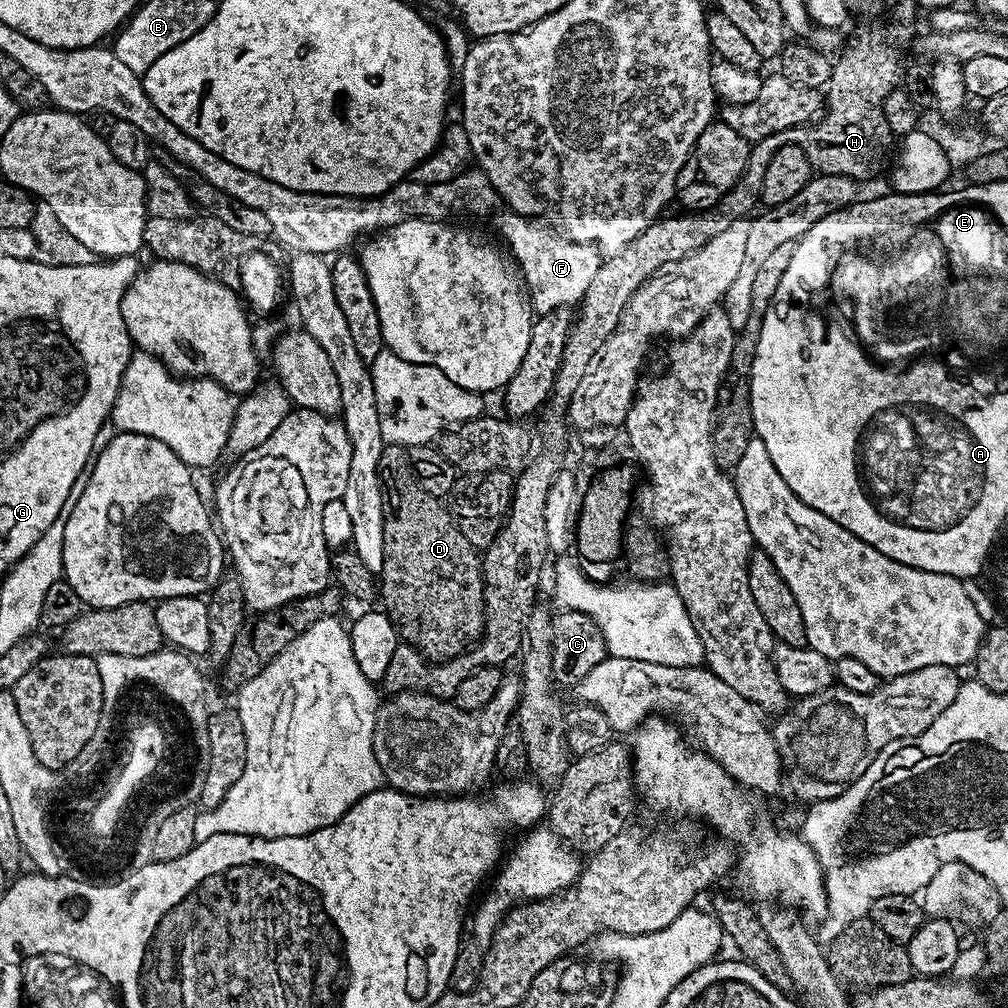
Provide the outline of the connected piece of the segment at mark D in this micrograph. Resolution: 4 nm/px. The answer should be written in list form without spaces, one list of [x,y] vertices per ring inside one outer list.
[[[385,444],[378,474],[382,486],[384,503],[384,556],[379,561],[378,596],[396,626],[401,639],[432,662],[448,660],[460,655],[473,642],[480,639],[484,631],[484,569],[482,556],[468,541],[466,534],[458,530],[452,513],[444,508],[437,497],[426,494],[412,473],[408,461],[408,449],[403,444]]]

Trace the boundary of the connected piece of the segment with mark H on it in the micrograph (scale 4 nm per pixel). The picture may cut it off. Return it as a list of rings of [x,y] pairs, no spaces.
[[[876,40],[876,44],[860,44],[856,52],[841,51],[838,56],[840,61],[837,59],[833,63],[832,78],[826,88],[826,111],[819,123],[803,129],[804,140],[800,138],[803,133],[800,128],[788,128],[785,132],[770,134],[770,138],[755,141],[749,147],[744,173],[714,207],[688,210],[683,213],[685,216],[665,215],[646,226],[646,230],[642,230],[638,238],[631,240],[624,248],[613,251],[609,255],[612,257],[609,260],[607,257],[601,263],[598,274],[594,274],[590,286],[586,286],[586,294],[579,302],[572,327],[568,329],[566,350],[562,350],[562,362],[558,366],[558,374],[552,387],[553,401],[567,402],[572,399],[582,378],[596,363],[596,357],[600,355],[606,338],[614,334],[622,318],[622,310],[626,302],[630,302],[638,286],[642,286],[667,264],[678,262],[706,246],[710,238],[718,238],[718,234],[722,234],[726,226],[736,220],[751,217],[757,211],[766,166],[772,155],[782,146],[800,144],[802,140],[804,153],[810,158],[813,169],[825,176],[838,174],[864,182],[867,176],[872,176],[879,170],[880,163],[884,160],[884,147],[894,140],[890,122],[886,122],[884,102],[892,92],[892,72],[902,66],[902,60],[896,57],[897,54],[895,47],[884,48],[884,40]]]

